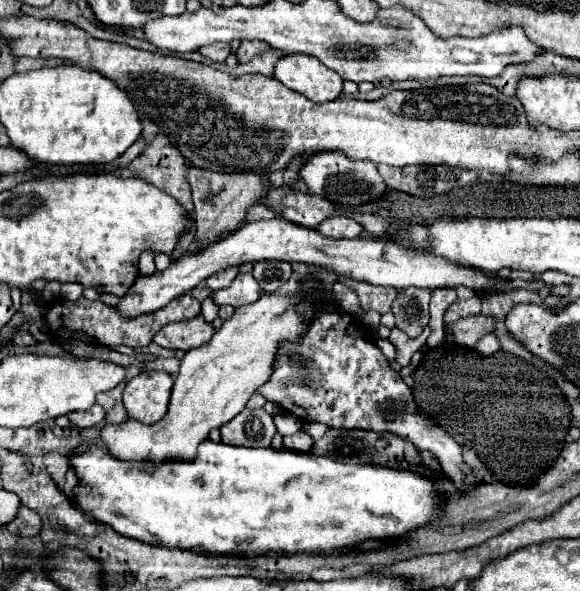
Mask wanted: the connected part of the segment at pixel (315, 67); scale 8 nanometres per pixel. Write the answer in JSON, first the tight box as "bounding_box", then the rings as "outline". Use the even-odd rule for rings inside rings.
{"bounding_box":[275,55,343,103],"outline":[[[285,55],[275,65],[275,79],[285,87],[309,97],[313,103],[327,103],[341,95],[343,79],[311,55]]]}

